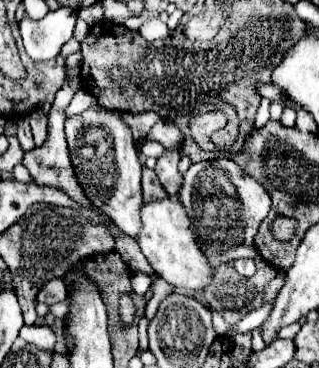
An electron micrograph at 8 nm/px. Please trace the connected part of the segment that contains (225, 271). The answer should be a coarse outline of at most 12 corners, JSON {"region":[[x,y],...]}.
{"region":[[269,262],[253,278],[223,264],[203,300],[235,326],[263,306],[277,270]]}

